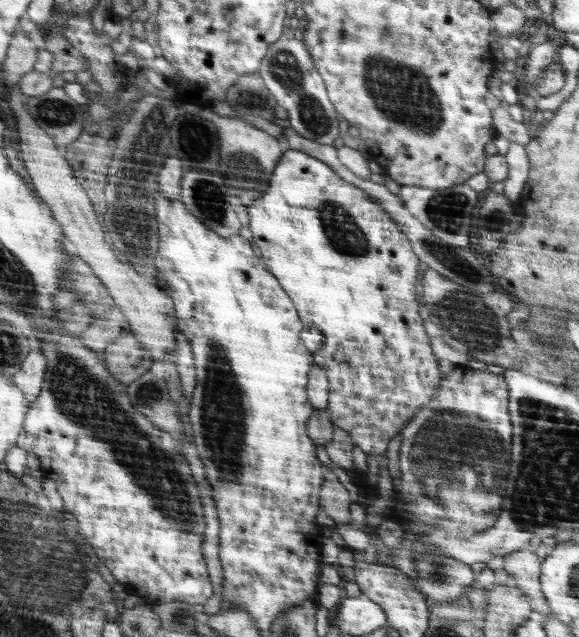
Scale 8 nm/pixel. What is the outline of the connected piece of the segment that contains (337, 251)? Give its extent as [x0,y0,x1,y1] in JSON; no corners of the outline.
[248,150,443,462]

